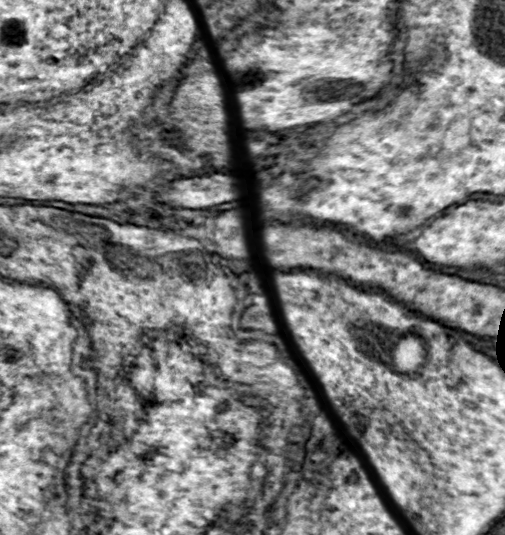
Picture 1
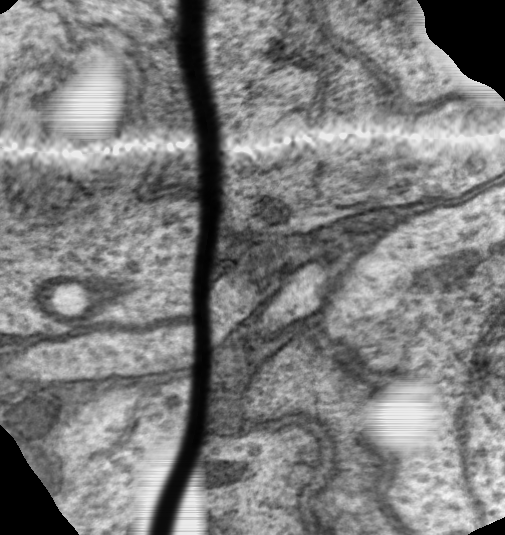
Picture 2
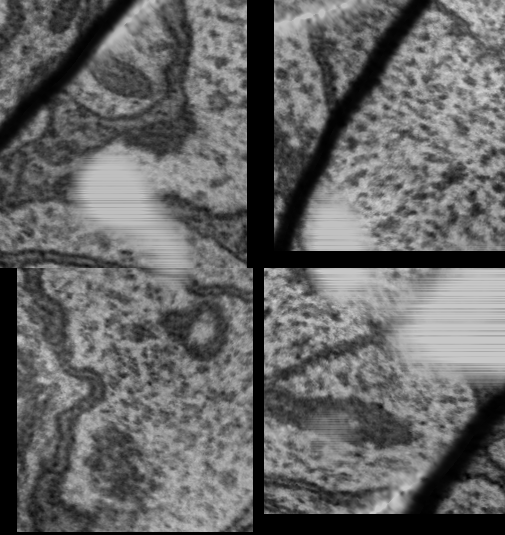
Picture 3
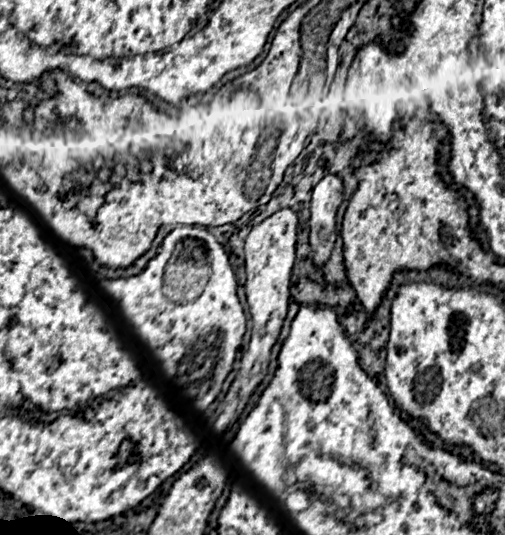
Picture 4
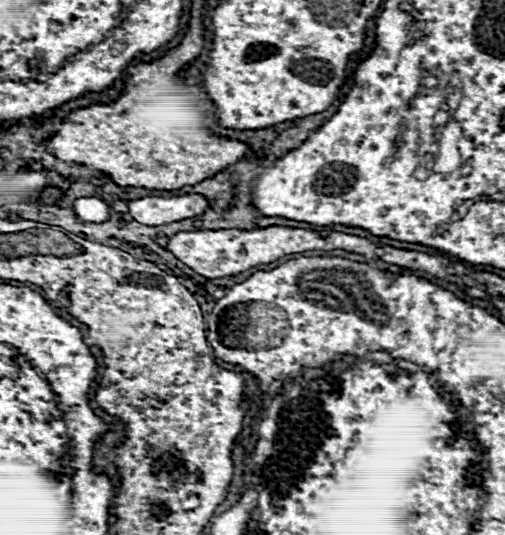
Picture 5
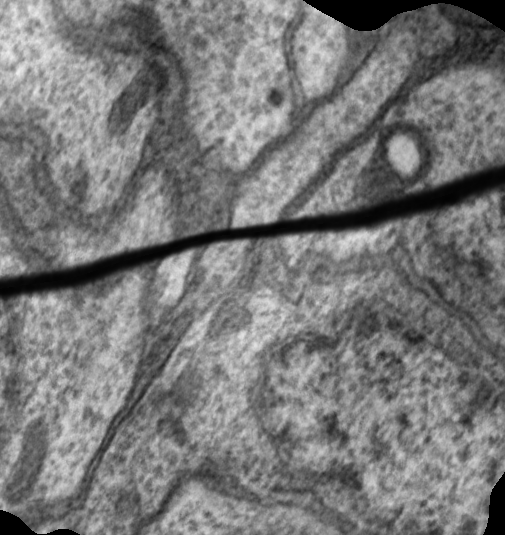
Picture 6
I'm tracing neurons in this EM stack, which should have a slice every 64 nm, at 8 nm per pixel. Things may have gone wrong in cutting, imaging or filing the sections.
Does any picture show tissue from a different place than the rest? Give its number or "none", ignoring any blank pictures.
none

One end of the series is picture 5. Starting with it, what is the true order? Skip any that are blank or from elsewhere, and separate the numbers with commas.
5, 4, 1, 6, 2, 3

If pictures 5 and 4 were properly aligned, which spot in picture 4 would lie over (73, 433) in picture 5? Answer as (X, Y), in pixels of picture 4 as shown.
(106, 73)

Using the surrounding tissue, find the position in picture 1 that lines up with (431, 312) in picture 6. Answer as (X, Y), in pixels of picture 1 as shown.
(295, 448)

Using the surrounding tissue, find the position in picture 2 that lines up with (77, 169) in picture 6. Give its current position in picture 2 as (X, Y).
(302, 461)

